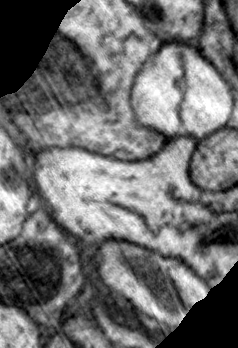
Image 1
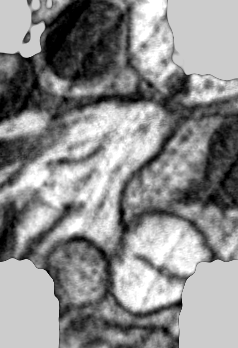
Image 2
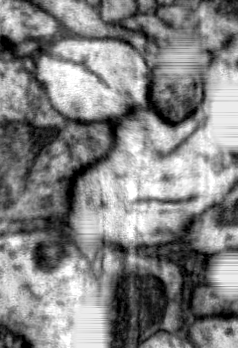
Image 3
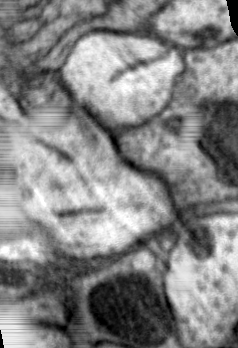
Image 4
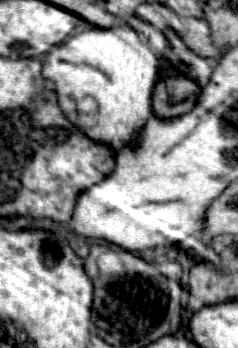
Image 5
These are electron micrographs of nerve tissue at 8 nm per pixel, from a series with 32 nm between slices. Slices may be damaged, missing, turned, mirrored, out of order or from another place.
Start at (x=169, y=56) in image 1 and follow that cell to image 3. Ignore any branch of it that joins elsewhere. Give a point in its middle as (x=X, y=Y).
(x=108, y=74)

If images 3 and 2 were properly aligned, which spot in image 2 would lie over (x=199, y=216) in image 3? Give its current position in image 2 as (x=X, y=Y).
(x=41, y=145)

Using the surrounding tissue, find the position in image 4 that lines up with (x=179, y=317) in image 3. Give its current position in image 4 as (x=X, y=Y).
(x=79, y=330)

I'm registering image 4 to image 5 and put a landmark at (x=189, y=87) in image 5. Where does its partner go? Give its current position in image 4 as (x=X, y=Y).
(x=31, y=99)

